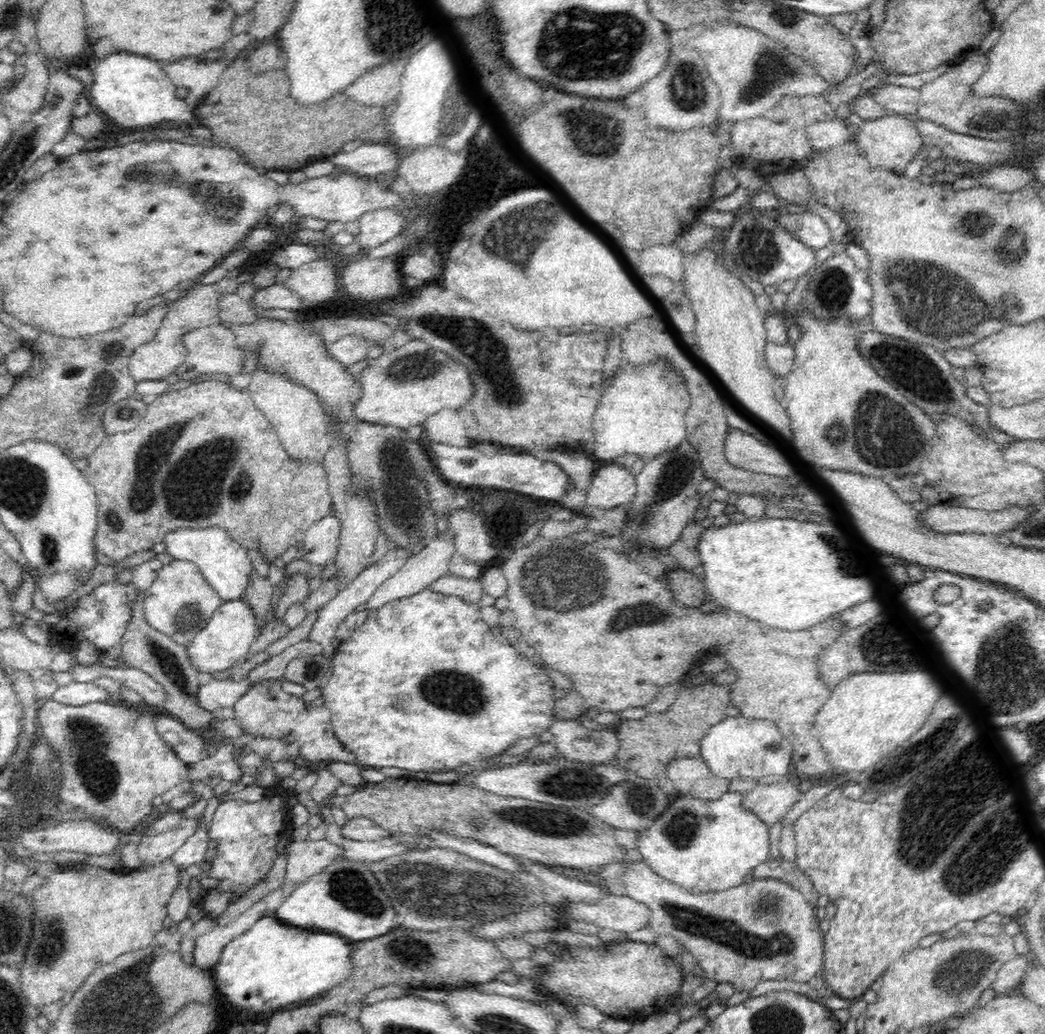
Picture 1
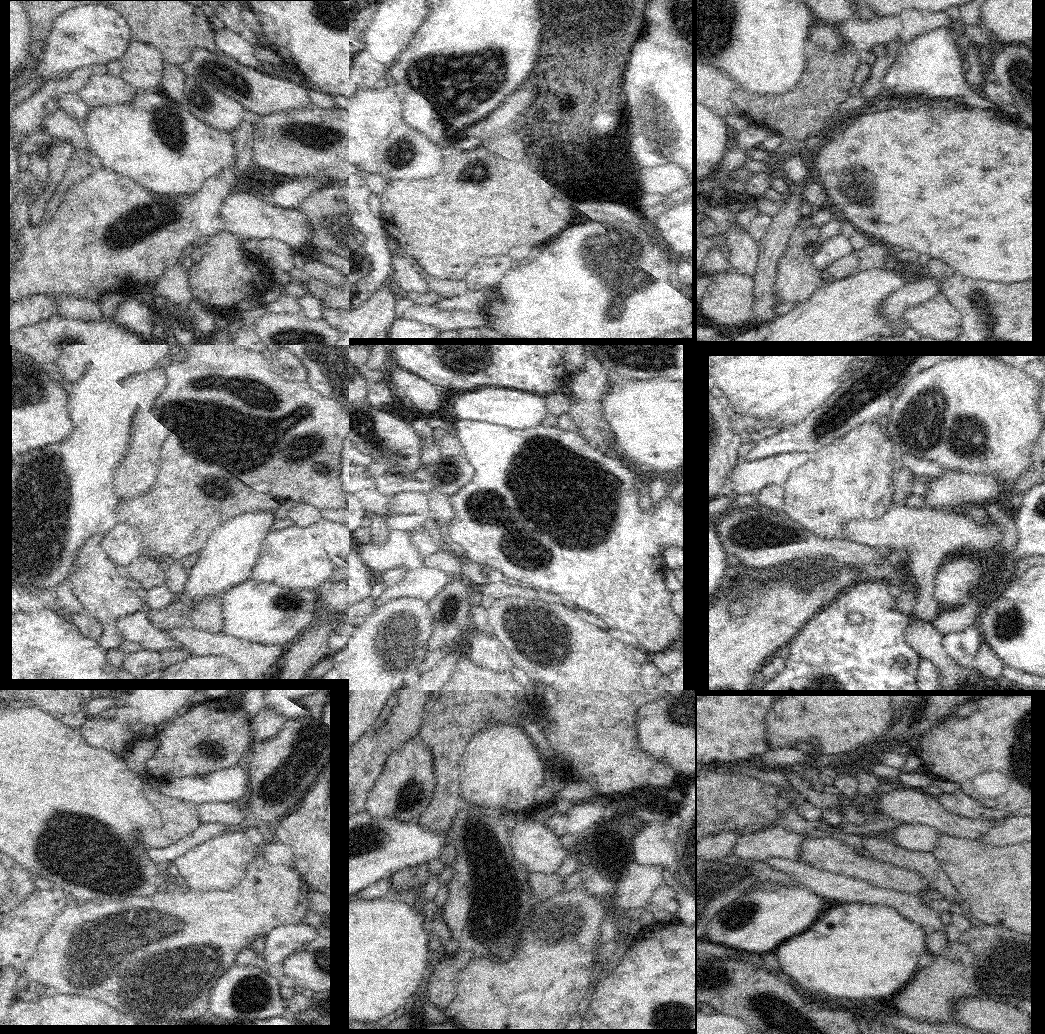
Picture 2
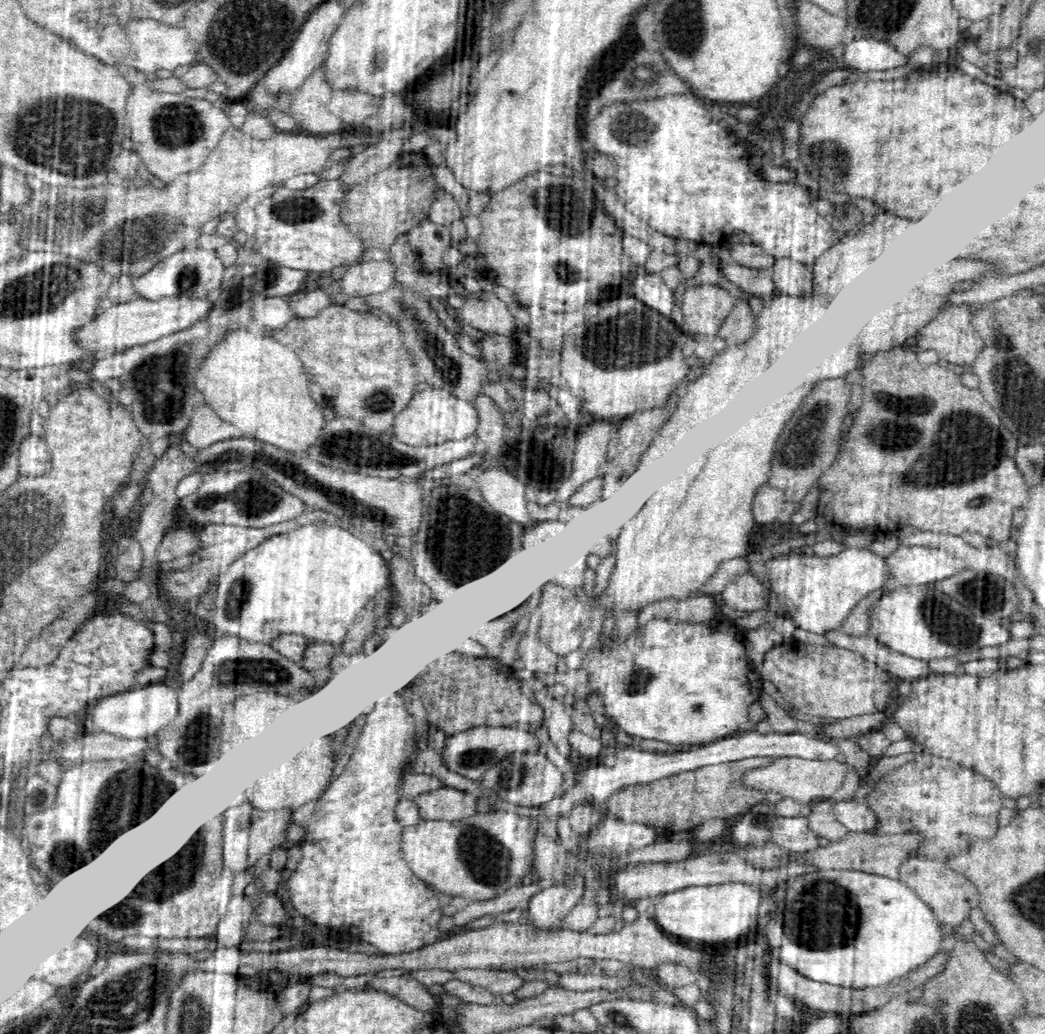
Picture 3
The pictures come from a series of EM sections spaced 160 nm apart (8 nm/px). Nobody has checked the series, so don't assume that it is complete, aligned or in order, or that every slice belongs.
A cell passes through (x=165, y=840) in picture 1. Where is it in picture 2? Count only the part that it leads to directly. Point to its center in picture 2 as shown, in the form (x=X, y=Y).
(x=905, y=806)

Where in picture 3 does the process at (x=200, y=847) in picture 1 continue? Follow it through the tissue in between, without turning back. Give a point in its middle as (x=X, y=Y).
(x=859, y=816)

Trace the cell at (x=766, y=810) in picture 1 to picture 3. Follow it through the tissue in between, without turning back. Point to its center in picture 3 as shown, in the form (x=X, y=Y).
(x=445, y=803)

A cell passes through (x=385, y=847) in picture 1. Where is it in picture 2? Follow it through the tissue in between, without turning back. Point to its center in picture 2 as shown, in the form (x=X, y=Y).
(x=779, y=842)

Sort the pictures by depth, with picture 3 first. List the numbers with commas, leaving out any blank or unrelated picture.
3, 2, 1

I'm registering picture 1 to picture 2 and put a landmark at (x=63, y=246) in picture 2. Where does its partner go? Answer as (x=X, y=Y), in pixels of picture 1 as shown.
(x=783, y=951)

